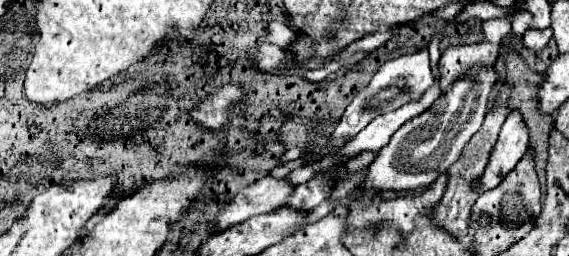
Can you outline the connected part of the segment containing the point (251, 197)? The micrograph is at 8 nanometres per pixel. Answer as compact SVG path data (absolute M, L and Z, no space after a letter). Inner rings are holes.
M263 177L255 181L253 185L241 189L211 221L211 233L225 231L249 217L271 213L277 207L281 207L287 197L293 193L293 185L289 185L285 179L273 179Z

